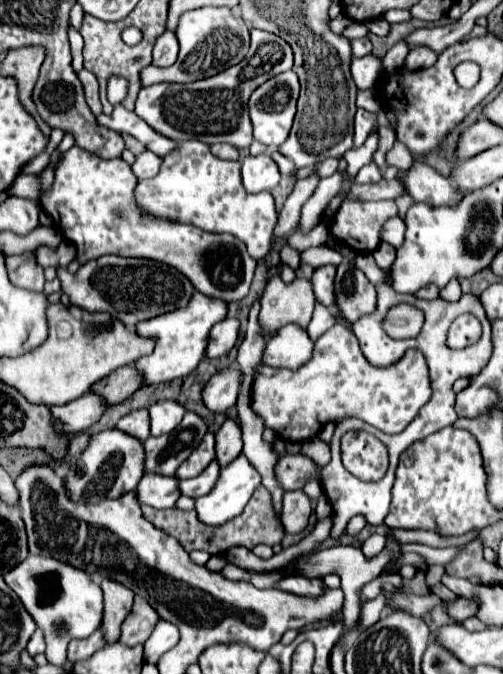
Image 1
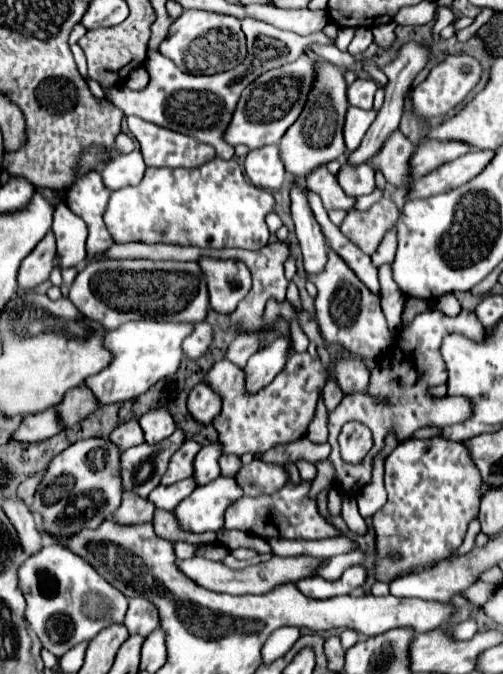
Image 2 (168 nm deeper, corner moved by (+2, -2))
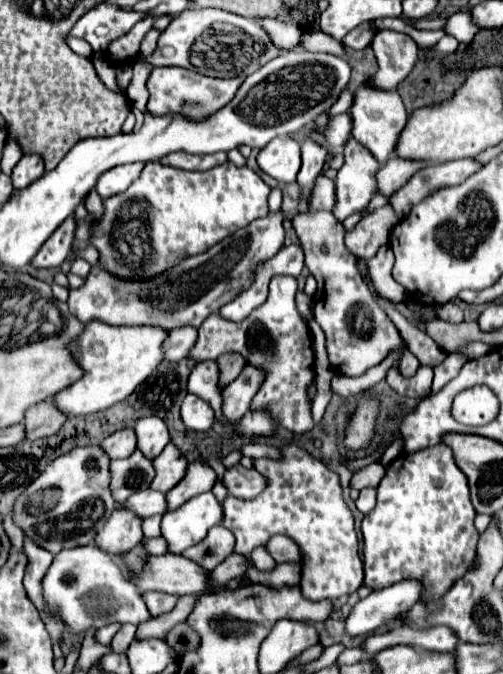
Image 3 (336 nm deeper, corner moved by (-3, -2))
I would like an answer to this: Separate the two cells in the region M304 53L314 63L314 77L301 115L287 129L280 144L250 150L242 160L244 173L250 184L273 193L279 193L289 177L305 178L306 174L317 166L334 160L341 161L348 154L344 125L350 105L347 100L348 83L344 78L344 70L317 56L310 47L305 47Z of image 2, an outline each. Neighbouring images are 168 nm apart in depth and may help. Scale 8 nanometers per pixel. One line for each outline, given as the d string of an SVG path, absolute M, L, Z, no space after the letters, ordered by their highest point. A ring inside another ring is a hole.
M305 47L304 53L314 63L311 89L301 115L282 136L278 148L288 176L305 178L306 174L317 166L326 165L334 160L341 161L348 154L344 140L344 125L350 105L347 100L348 83L344 78L344 70L317 56L310 47Z
M278 145L250 150L242 164L247 180L256 188L279 193L283 183L289 180Z

